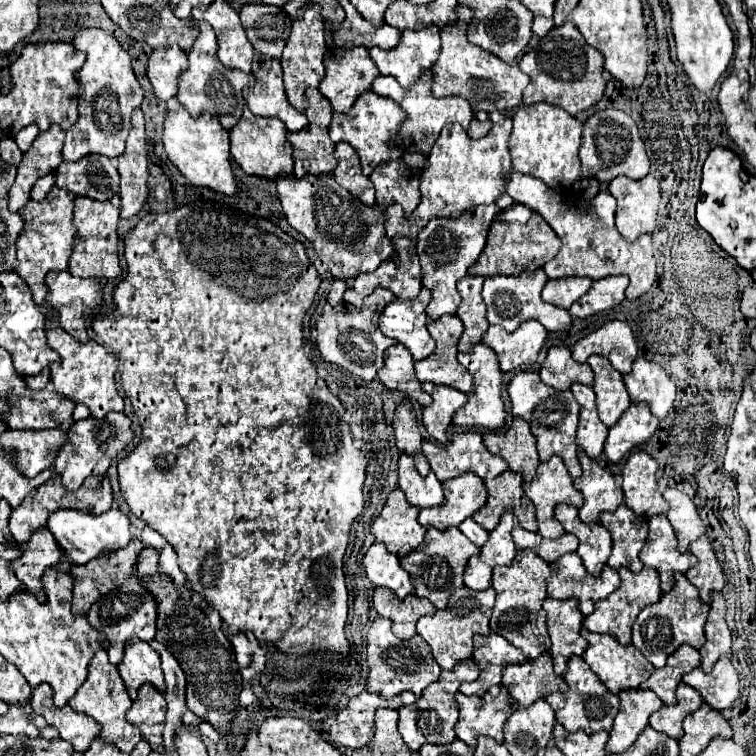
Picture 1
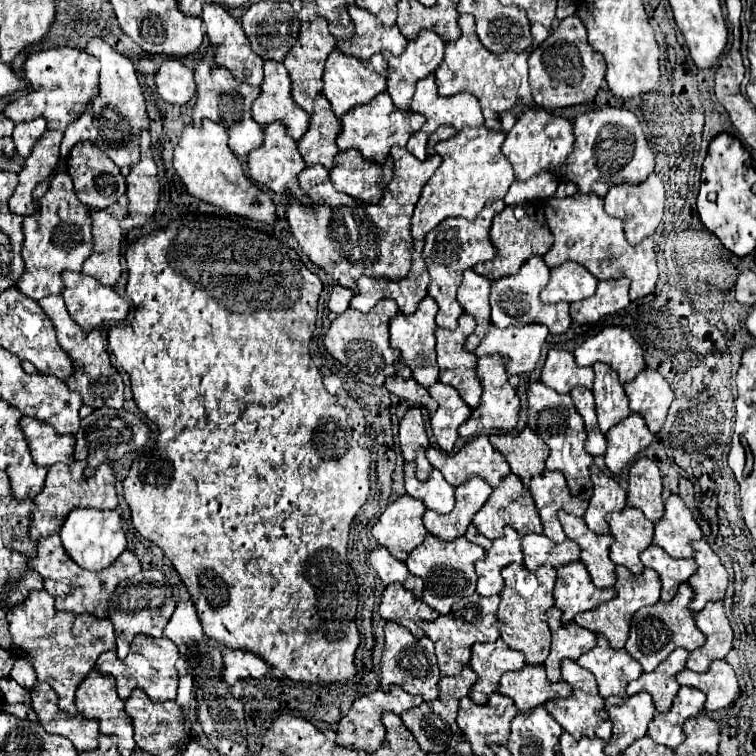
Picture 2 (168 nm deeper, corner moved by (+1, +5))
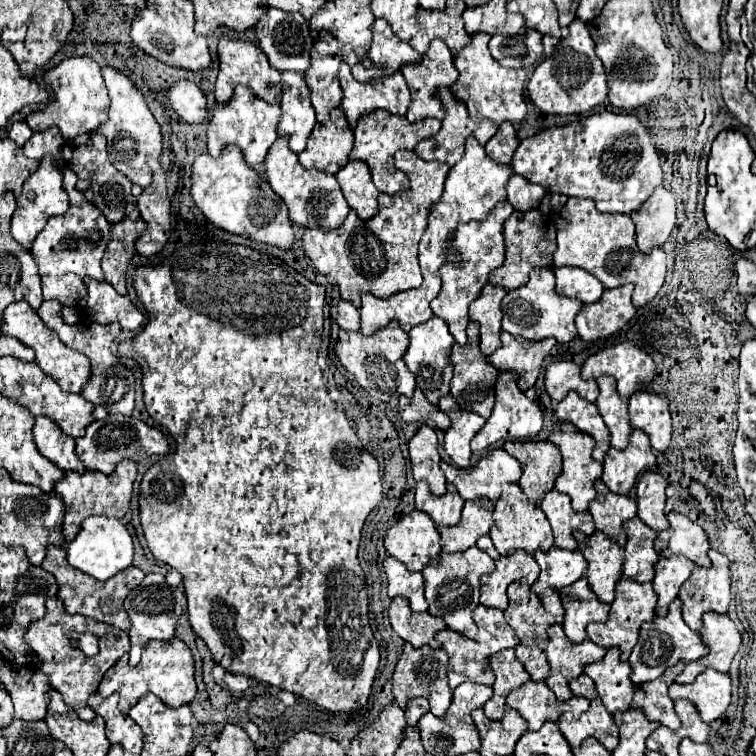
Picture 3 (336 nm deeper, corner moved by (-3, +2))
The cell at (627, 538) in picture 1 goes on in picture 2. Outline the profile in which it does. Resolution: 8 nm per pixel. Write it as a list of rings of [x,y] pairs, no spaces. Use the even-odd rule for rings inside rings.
[[[624,507],[618,513],[608,517],[610,533],[614,535],[614,543],[610,547],[610,559],[616,565],[624,565],[634,573],[642,573],[644,565],[640,563],[640,551],[652,543],[654,523],[644,517],[644,513],[636,507]]]

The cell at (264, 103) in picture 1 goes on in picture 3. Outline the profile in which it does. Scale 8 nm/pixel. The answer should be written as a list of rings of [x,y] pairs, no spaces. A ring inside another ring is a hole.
[[[282,74],[282,118],[278,136],[290,138],[290,150],[300,154],[308,142],[312,128],[316,126],[316,114],[310,104],[310,88],[302,74]]]

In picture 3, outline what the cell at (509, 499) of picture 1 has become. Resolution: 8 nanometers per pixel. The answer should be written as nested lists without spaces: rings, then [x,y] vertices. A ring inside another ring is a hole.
[[[518,484],[502,486],[502,496],[496,500],[494,520],[496,522],[490,530],[490,538],[502,556],[510,556],[516,550],[524,550],[528,554],[534,554],[536,550],[546,552],[554,544],[552,528],[548,526],[548,520],[544,518],[542,510],[536,504],[532,504],[532,502],[528,502],[528,498],[524,498],[524,492],[520,490]]]

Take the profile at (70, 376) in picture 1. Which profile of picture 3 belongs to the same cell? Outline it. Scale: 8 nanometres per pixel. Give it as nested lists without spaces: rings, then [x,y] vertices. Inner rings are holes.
[[[46,300],[46,302],[42,302],[42,306],[38,310],[38,316],[42,318],[44,324],[48,324],[52,330],[56,330],[56,334],[66,342],[66,346],[70,346],[72,350],[78,350],[78,352],[82,352],[82,354],[86,354],[90,358],[90,362],[92,362],[92,378],[90,378],[88,386],[82,390],[82,396],[88,402],[92,402],[94,406],[104,406],[110,414],[126,414],[126,416],[130,416],[132,410],[134,410],[134,384],[136,384],[136,376],[134,376],[134,372],[130,368],[120,364],[118,358],[114,358],[114,354],[110,350],[110,344],[122,332],[120,324],[112,322],[108,326],[100,326],[96,322],[82,320],[82,322],[78,322],[74,326],[66,326],[60,320],[60,308],[62,306],[58,302]]]

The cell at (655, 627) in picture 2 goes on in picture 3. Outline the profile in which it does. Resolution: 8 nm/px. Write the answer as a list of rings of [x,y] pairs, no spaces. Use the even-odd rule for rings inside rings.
[[[674,600],[670,604],[670,610],[668,610],[666,618],[654,618],[652,622],[646,622],[640,628],[638,644],[634,646],[634,650],[630,654],[630,668],[632,668],[630,680],[634,684],[656,680],[658,676],[664,674],[664,670],[668,670],[676,662],[694,662],[694,660],[704,658],[706,654],[708,654],[708,648],[704,646],[700,634],[694,632],[694,630],[690,630],[686,626],[686,622],[682,620],[680,600]]]

